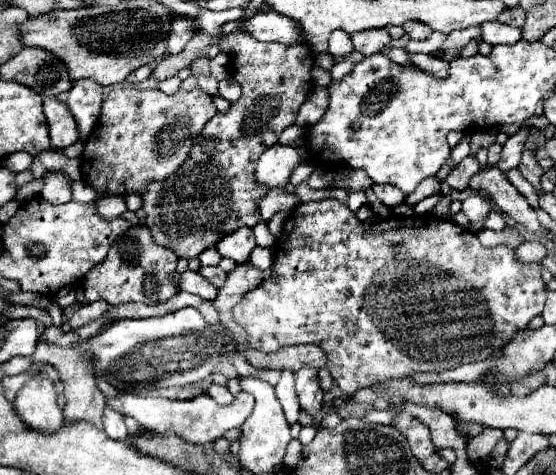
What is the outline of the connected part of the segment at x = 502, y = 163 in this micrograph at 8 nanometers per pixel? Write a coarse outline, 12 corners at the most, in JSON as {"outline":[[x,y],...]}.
{"outline":[[530,129],[510,135],[502,147],[498,169],[508,173],[520,165]]}

